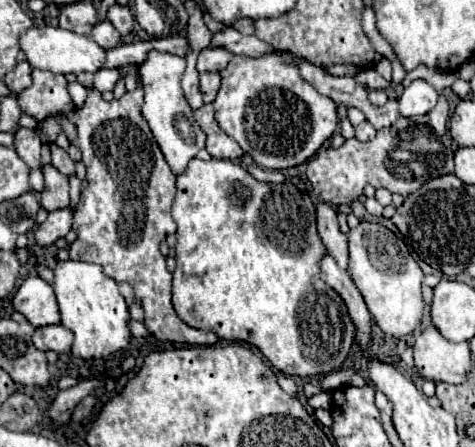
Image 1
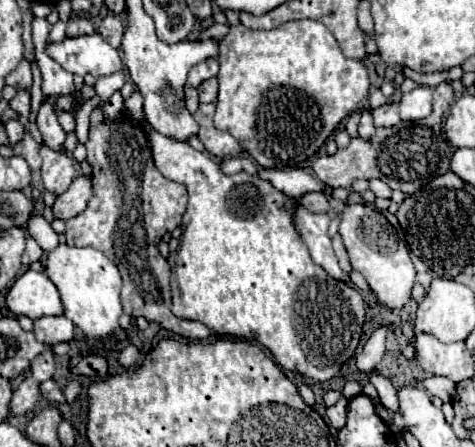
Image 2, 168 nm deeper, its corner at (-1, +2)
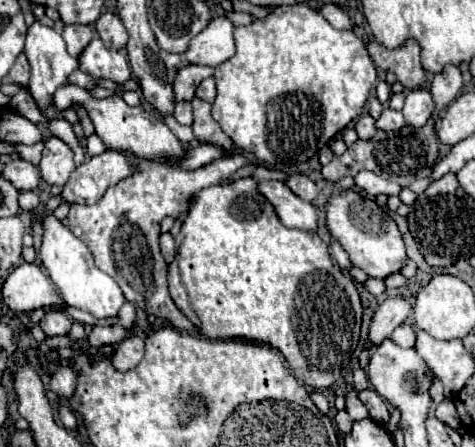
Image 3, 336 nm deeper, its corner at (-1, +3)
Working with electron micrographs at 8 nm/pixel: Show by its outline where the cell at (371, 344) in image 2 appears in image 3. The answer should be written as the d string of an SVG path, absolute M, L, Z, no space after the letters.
M387 298L371 318L369 326L369 342L379 346L383 340L391 336L391 332L401 326L411 312L411 304L405 298Z

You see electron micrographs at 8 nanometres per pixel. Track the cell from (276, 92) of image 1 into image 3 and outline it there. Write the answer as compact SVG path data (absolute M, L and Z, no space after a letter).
M311 4L277 6L271 16L267 16L263 20L255 20L255 22L251 22L247 26L237 26L233 36L235 36L235 44L237 44L235 56L215 68L217 98L213 102L213 120L227 132L227 136L235 142L237 148L241 148L243 152L253 154L255 158L259 158L259 160L275 166L275 168L295 166L295 164L301 164L301 162L309 160L311 156L315 156L337 132L341 132L351 120L355 120L361 114L361 110L363 110L363 106L365 106L365 102L369 98L371 86L377 82L375 64L373 64L367 48L363 46L363 42L355 36L355 32L351 32L351 30L335 30L327 20L323 20L323 16Z

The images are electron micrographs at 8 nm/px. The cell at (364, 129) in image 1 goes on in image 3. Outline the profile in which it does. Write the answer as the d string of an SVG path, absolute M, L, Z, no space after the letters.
M363 112L357 120L355 120L355 130L359 134L361 140L369 140L373 134L375 134L375 120L371 118L369 112Z

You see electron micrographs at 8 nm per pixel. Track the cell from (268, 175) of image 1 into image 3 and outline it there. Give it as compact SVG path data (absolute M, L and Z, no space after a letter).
M125 150L121 152L129 158L129 164L135 166L135 172L107 188L105 196L93 206L70 204L67 228L91 248L97 268L115 278L129 302L147 314L169 320L177 330L193 332L195 326L177 310L167 290L167 262L159 252L159 224L165 216L177 218L185 214L195 192L231 178L239 168L247 166L249 160L241 152L233 152L201 168L183 170L169 164L147 162Z

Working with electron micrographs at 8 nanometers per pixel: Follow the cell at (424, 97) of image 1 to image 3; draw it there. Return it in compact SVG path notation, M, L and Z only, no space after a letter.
M415 88L407 92L407 100L403 106L403 116L405 122L411 126L423 126L427 118L433 114L433 98L429 90L425 88Z

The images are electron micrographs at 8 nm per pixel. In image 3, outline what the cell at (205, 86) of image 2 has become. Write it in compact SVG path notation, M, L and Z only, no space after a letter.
M207 78L199 84L197 88L197 98L205 100L205 102L213 102L215 100L215 80L213 78Z

